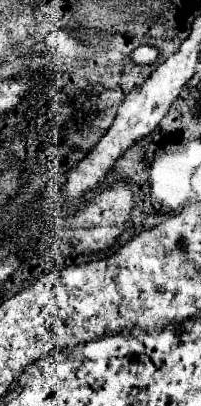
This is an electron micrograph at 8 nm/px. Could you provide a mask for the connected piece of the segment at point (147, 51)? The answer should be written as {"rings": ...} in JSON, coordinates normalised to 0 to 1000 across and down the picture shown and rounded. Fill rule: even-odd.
{"rings":[[[697,111],[677,116],[657,131],[647,131],[647,150],[667,160],[756,160],[796,135],[796,121],[786,116],[756,116],[756,111]]]}

